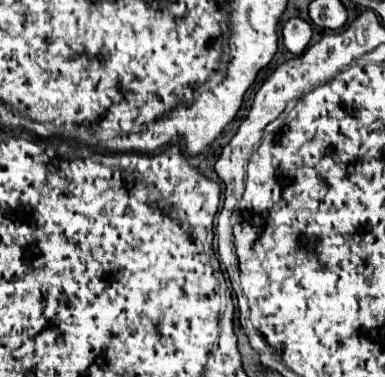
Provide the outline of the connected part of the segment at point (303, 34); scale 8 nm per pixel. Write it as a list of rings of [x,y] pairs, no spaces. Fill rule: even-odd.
[[[299,17],[283,25],[283,45],[291,55],[301,55],[311,41],[311,25]]]

